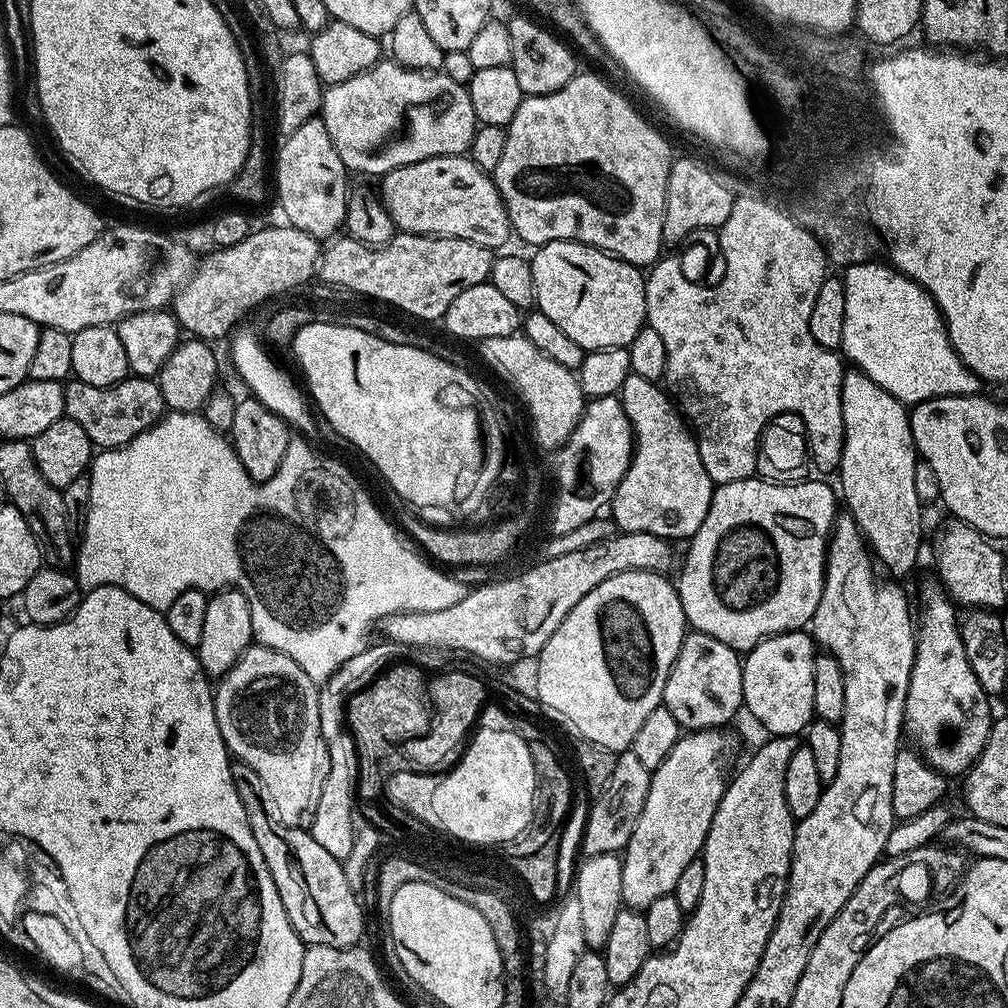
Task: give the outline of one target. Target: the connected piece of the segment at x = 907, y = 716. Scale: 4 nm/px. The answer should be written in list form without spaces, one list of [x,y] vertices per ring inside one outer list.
[[[931,578],[920,588],[920,612],[918,608],[918,631],[916,634],[916,657],[910,674],[910,686],[906,690],[906,706],[904,707],[904,732],[913,740],[916,752],[923,757],[925,763],[945,778],[963,777],[972,763],[982,754],[986,746],[986,738],[992,729],[994,713],[990,698],[978,684],[974,670],[970,670],[970,662],[966,660],[966,650],[960,637],[960,620],[957,605],[944,590],[939,579]]]

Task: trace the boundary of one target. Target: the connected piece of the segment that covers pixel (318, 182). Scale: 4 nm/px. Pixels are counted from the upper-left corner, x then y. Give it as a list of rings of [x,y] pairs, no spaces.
[[[319,118],[306,121],[302,126],[298,126],[298,130],[294,130],[294,134],[283,137],[282,143],[284,145],[276,156],[276,172],[274,168],[274,196],[280,199],[280,208],[288,219],[285,221],[291,227],[317,238],[335,237],[343,229],[346,218],[350,173],[345,168],[342,158],[338,158],[338,150],[334,150],[334,142],[330,142],[330,134],[326,134],[324,121]]]

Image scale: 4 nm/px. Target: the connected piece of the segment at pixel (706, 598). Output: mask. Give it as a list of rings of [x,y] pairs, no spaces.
[[[749,478],[715,485],[710,510],[686,544],[688,553],[678,579],[685,621],[695,631],[718,638],[718,642],[741,654],[751,652],[766,638],[811,625],[818,598],[822,598],[824,552],[838,515],[838,496],[834,488],[832,493],[831,486],[820,480],[786,483]]]

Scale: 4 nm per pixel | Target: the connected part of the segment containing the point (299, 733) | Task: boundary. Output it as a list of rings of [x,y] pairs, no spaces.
[[[258,643],[247,648],[214,688],[216,721],[225,746],[236,760],[246,762],[258,774],[268,815],[291,828],[311,829],[322,786],[326,786],[326,774],[330,774],[330,754],[318,722],[319,697],[318,685],[294,658],[286,658],[286,654]]]

